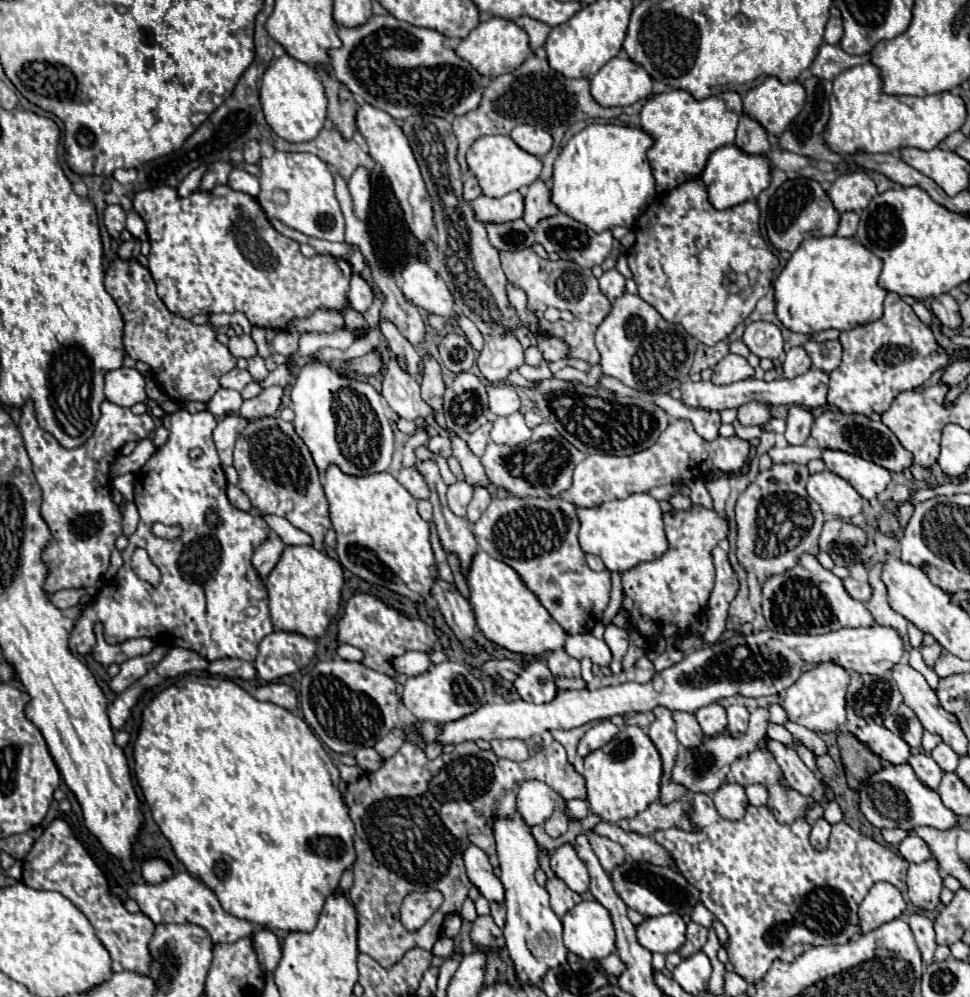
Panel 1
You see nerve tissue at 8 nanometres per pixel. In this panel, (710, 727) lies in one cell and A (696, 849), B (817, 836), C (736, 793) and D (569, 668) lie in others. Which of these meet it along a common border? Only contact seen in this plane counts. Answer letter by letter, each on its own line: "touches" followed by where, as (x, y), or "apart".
A: apart
B: apart
C: apart
D: apart

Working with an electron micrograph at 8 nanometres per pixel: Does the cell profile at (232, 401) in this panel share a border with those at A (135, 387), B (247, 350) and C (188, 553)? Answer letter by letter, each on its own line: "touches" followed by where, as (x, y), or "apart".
A: apart
B: apart
C: touches (212, 414)

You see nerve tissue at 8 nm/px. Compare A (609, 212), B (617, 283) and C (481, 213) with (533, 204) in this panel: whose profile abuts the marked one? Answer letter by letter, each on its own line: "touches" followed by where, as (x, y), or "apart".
A: touches (550, 200)
B: apart
C: touches (522, 205)

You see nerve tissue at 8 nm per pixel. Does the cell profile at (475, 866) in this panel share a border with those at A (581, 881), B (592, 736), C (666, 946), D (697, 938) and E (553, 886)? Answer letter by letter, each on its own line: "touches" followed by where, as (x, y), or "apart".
A: apart
B: apart
C: apart
D: apart
E: apart

